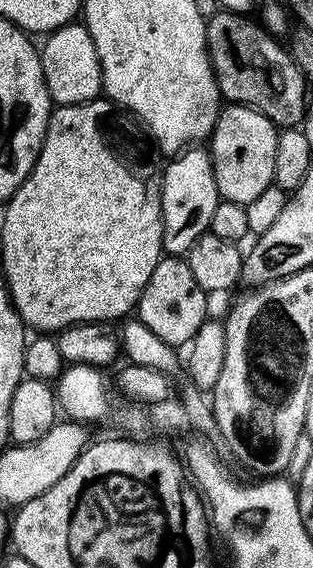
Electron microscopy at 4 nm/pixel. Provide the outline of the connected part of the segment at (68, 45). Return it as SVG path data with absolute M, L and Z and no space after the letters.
M72 21L56 31L50 32L41 43L39 60L43 66L45 85L51 94L52 104L60 107L92 103L100 98L103 91L103 74L101 61L97 57L97 45L93 45L93 37L87 32L82 22Z

